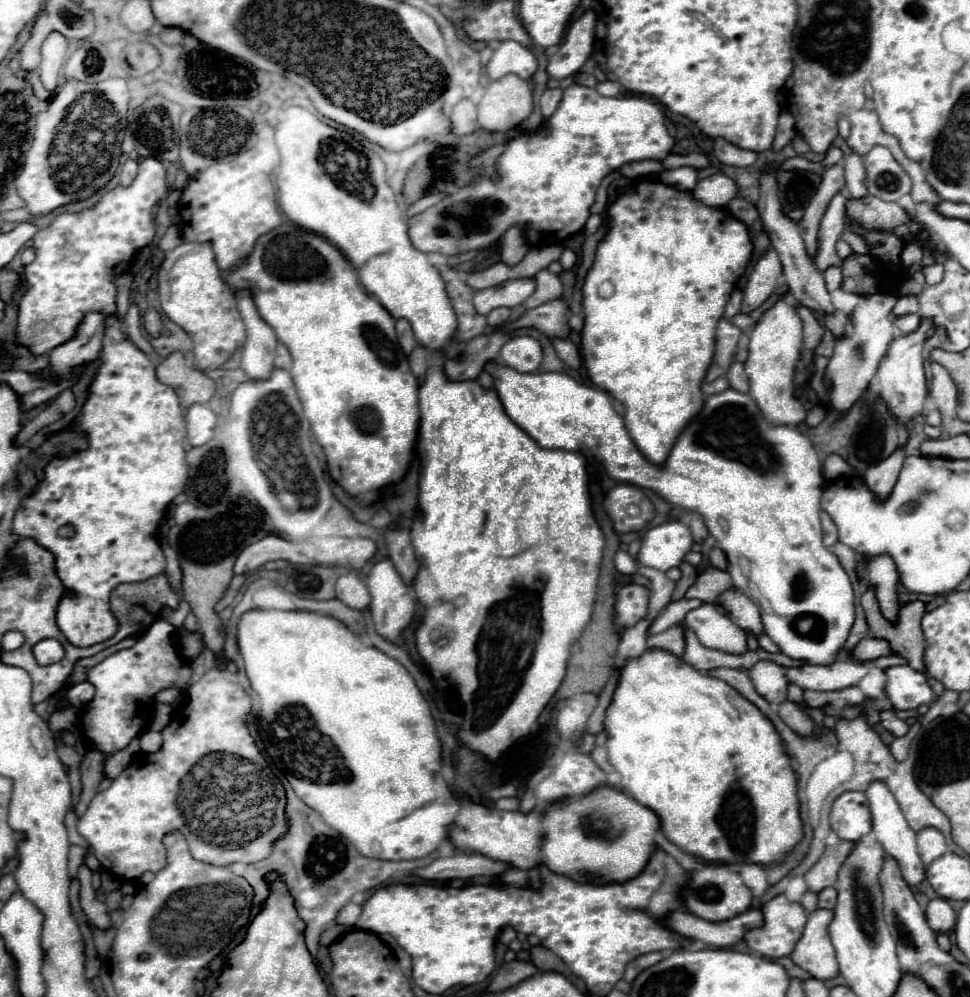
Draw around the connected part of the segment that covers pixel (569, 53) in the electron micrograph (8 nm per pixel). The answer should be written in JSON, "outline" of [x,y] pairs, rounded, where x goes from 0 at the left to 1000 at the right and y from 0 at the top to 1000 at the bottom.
{"outline":[[[606,9],[598,19],[594,19],[588,25],[581,43],[565,59],[565,75],[567,77],[581,79],[581,77],[598,71],[598,67],[604,63],[604,59],[610,53],[614,19],[616,19],[614,13],[610,9]]]}

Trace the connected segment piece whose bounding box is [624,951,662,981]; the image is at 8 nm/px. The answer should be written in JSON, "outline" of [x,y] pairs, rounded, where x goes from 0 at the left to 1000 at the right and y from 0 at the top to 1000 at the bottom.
{"outline":[[[674,954],[674,956],[666,956],[666,958],[660,958],[656,962],[652,962],[652,966],[647,966],[645,970],[645,976],[643,976],[643,982],[645,984],[654,984],[656,978],[668,970],[672,970],[674,966],[678,966],[682,962],[682,956]]]}

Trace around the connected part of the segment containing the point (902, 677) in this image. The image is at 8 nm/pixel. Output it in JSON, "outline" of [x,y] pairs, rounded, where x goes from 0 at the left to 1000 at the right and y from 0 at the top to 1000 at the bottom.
{"outline":[[[936,667],[918,669],[913,675],[918,679],[913,697],[924,711],[944,711],[953,705],[959,707],[965,703],[965,697],[953,675],[940,673]]]}

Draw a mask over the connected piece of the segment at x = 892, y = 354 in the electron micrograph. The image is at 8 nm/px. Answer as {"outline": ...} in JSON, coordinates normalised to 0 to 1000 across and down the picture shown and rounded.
{"outline":[[[951,320],[951,324],[946,326],[944,332],[934,334],[924,338],[918,348],[915,354],[911,356],[907,370],[905,370],[905,380],[907,380],[907,396],[913,402],[915,410],[920,412],[920,416],[924,416],[924,420],[928,424],[934,424],[938,420],[942,420],[944,416],[951,414],[953,408],[953,400],[957,394],[955,388],[955,376],[953,376],[953,342],[957,338],[961,338],[963,334],[963,326],[959,320]]]}

